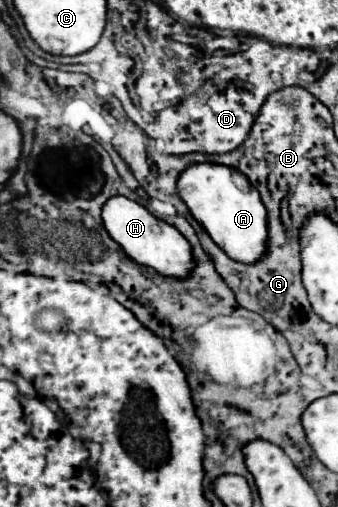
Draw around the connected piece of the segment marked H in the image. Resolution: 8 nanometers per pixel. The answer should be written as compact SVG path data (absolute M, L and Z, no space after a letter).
M115 196L107 200L103 206L103 224L111 238L115 238L115 242L123 246L129 258L133 258L137 264L157 270L161 276L185 280L195 270L195 258L189 240L175 226L159 220L139 202L125 196Z

